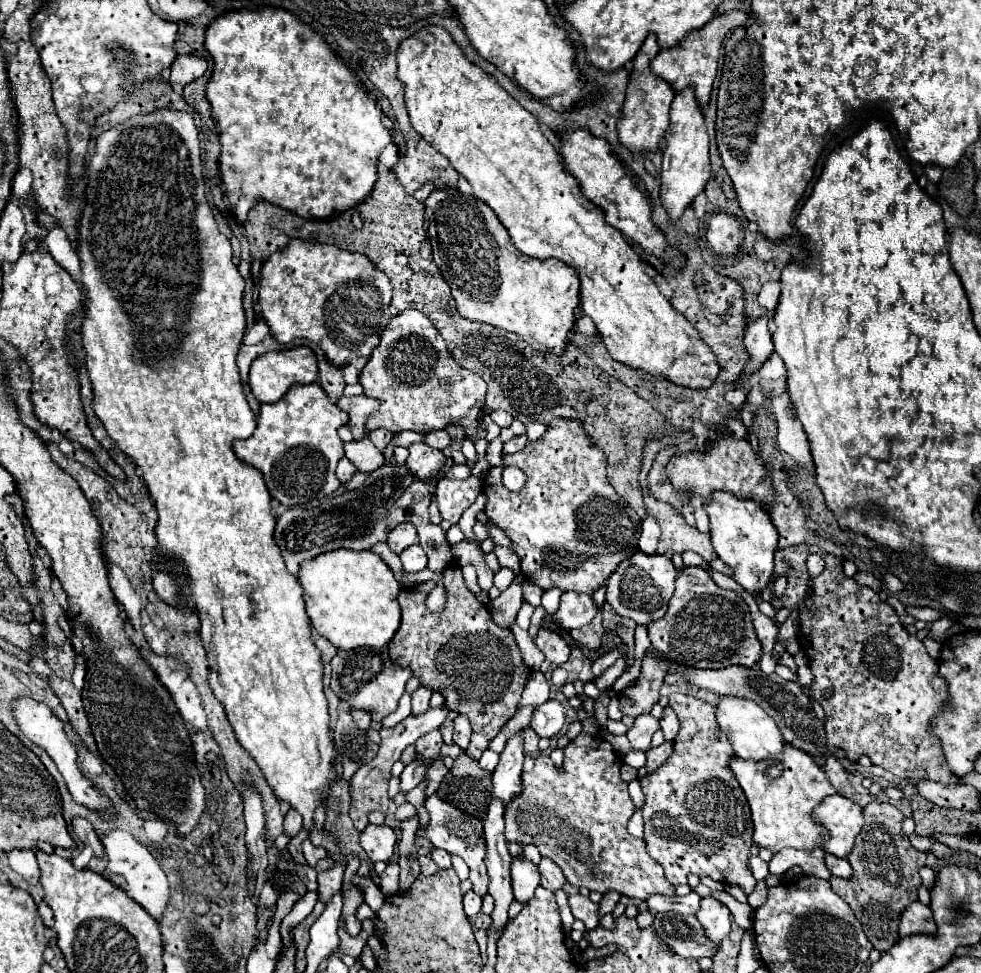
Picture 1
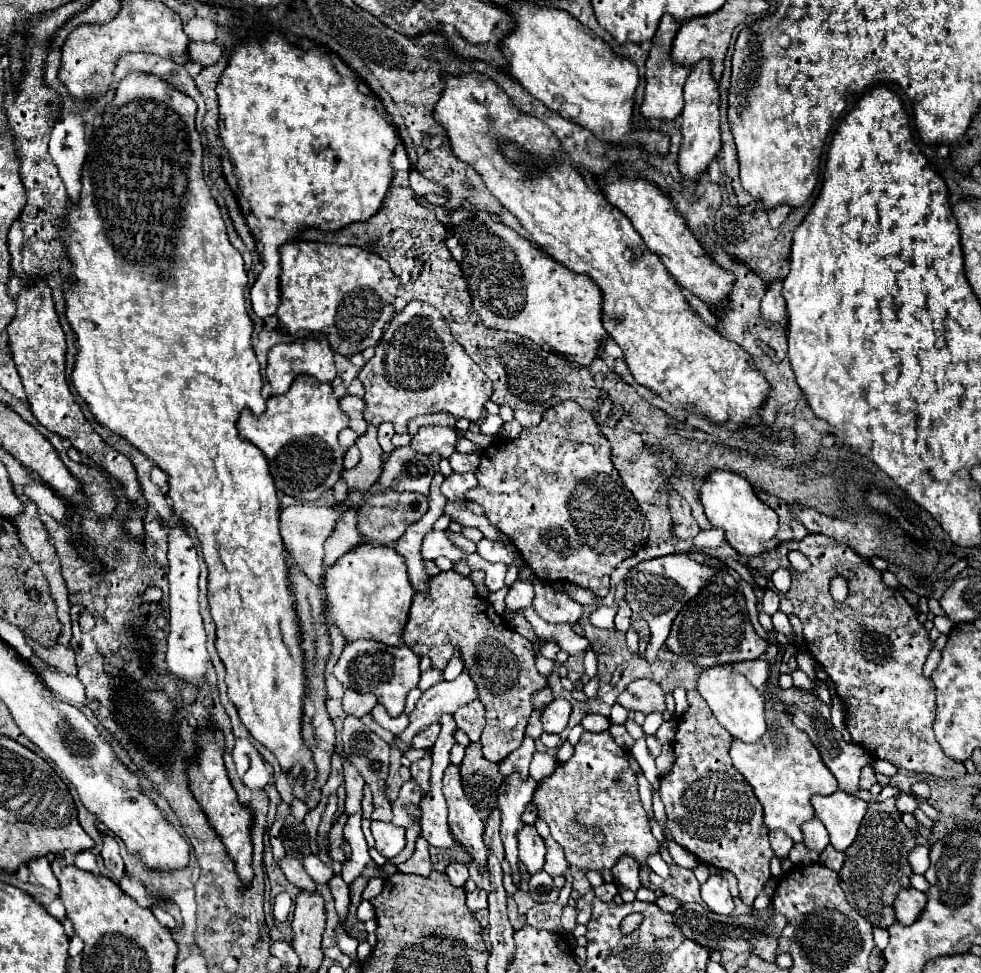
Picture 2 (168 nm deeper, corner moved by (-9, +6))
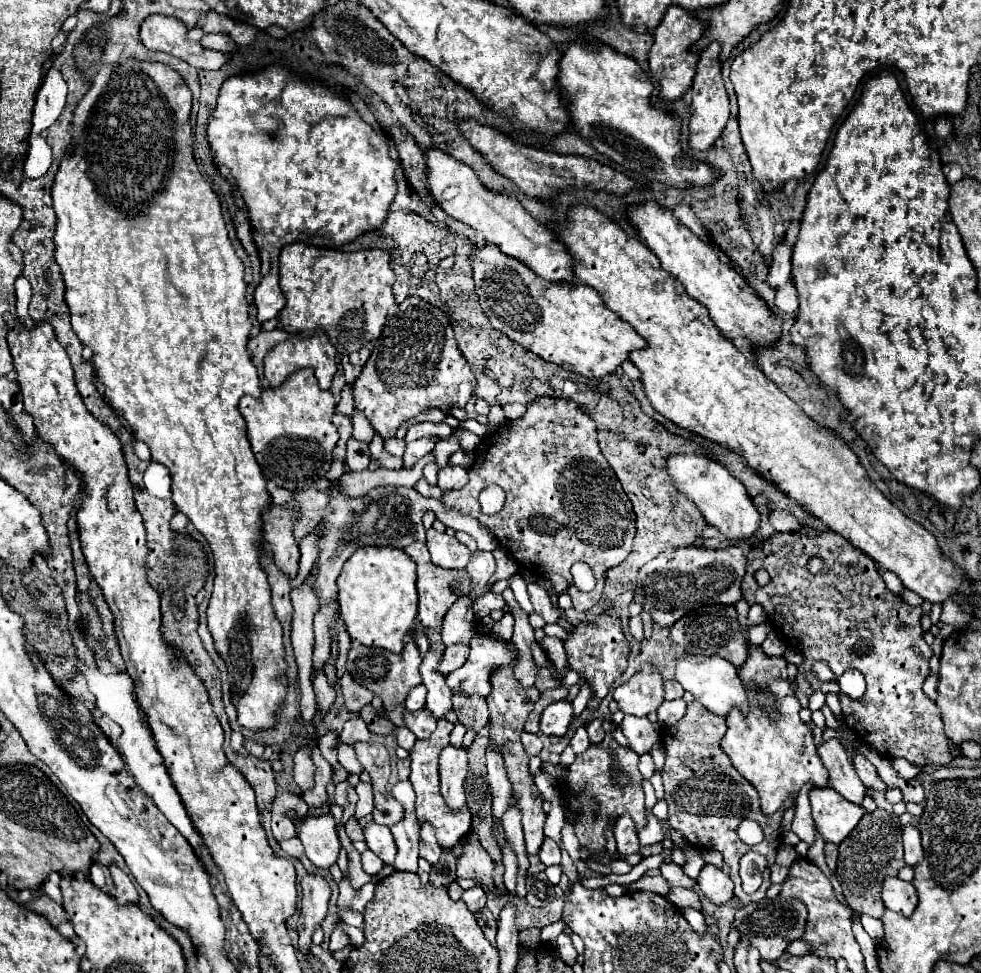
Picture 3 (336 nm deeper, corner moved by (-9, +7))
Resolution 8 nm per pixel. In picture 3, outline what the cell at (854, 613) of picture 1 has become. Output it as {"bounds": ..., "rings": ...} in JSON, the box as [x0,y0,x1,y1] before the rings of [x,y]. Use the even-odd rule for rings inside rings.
{"bounds":[741,526,953,766],"rings":[[[803,526],[797,532],[787,532],[787,534],[777,532],[767,540],[753,544],[751,552],[747,554],[747,574],[743,578],[741,588],[743,588],[743,598],[751,606],[753,604],[763,606],[765,614],[769,616],[769,624],[775,628],[775,632],[801,650],[803,662],[797,666],[797,670],[805,674],[811,688],[823,694],[829,692],[839,694],[843,720],[857,734],[861,744],[875,748],[885,758],[905,758],[917,766],[923,764],[949,766],[953,762],[953,756],[949,754],[947,748],[947,736],[943,732],[943,724],[939,718],[939,708],[921,690],[925,676],[929,676],[929,660],[933,656],[931,646],[923,640],[923,630],[921,630],[923,610],[913,608],[907,602],[903,602],[899,596],[895,596],[885,586],[871,558],[861,554],[857,548],[847,544],[845,538],[833,532],[821,532]],[[813,556],[823,560],[823,570],[819,574],[811,574],[807,568]],[[827,556],[857,556],[863,560],[827,560]],[[759,568],[765,568],[771,576],[771,582],[763,588],[757,586],[753,576],[755,570]],[[817,660],[825,660],[829,664],[829,668],[835,674],[835,680],[819,682],[811,674],[811,664]],[[851,668],[859,670],[867,682],[867,690],[859,700],[845,696],[837,684],[837,678]]]}

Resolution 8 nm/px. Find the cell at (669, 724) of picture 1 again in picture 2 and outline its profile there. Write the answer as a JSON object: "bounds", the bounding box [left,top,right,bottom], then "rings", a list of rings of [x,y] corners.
{"bounds":[655,719,677,745],"rings":[[[669,719],[669,721],[663,721],[663,725],[659,727],[659,731],[655,733],[655,737],[665,745],[665,743],[671,743],[673,737],[675,737],[675,729],[677,729],[677,719]]]}

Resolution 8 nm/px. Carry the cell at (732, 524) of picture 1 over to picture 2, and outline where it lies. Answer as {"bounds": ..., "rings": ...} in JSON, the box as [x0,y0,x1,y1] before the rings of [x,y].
{"bounds":[699,471,779,557],"rings":[[[711,471],[705,483],[699,489],[701,503],[705,507],[705,515],[713,527],[725,531],[727,543],[745,557],[757,557],[767,551],[767,541],[773,539],[779,531],[777,513],[759,501],[753,485],[737,473],[729,471]]]}

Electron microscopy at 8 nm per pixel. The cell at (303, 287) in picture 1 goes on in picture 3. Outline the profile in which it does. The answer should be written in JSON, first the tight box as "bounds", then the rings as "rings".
{"bounds":[279,242,395,354],"rings":[[[293,242],[281,250],[279,270],[281,290],[287,298],[285,308],[279,312],[279,322],[285,332],[295,334],[321,328],[341,354],[351,354],[381,336],[387,310],[395,304],[391,290],[395,274],[391,270],[389,252],[341,252]]]}

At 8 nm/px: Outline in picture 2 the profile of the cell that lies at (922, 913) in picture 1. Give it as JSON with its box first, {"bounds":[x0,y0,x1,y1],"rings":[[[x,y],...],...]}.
{"bounds":[893,887,927,925],"rings":[[[913,887],[899,891],[895,905],[893,905],[897,921],[903,925],[915,923],[917,917],[921,915],[921,911],[925,909],[925,905],[927,905],[927,895],[923,891],[917,891]]]}

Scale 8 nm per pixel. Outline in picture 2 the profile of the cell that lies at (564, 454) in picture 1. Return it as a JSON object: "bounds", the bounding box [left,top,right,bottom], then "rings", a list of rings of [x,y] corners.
{"bounds":[467,401,649,597],"rings":[[[575,401],[551,407],[541,425],[525,427],[519,439],[489,445],[481,455],[477,479],[479,485],[467,493],[467,499],[485,507],[487,519],[513,539],[525,563],[541,581],[569,581],[605,597],[609,593],[609,575],[617,565],[647,545],[649,521],[645,521],[637,499],[611,465],[611,445],[601,427]]]}

